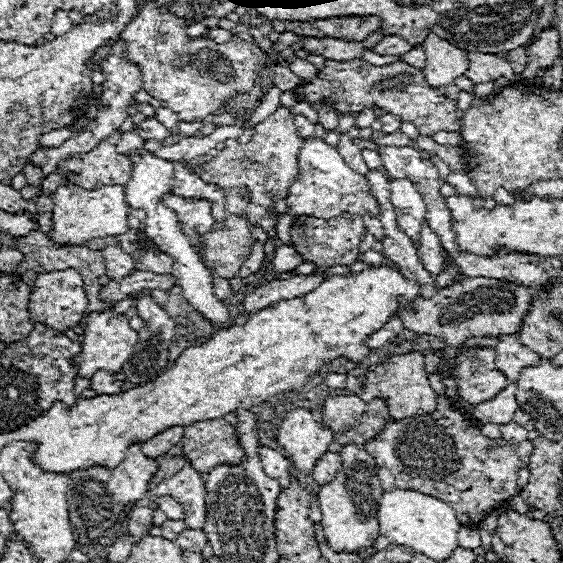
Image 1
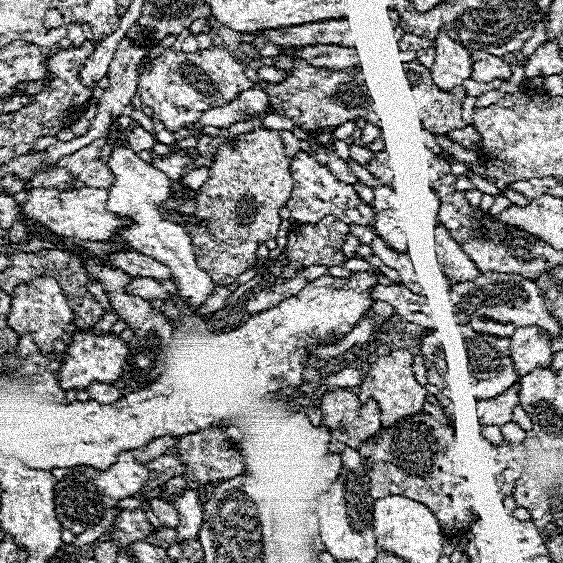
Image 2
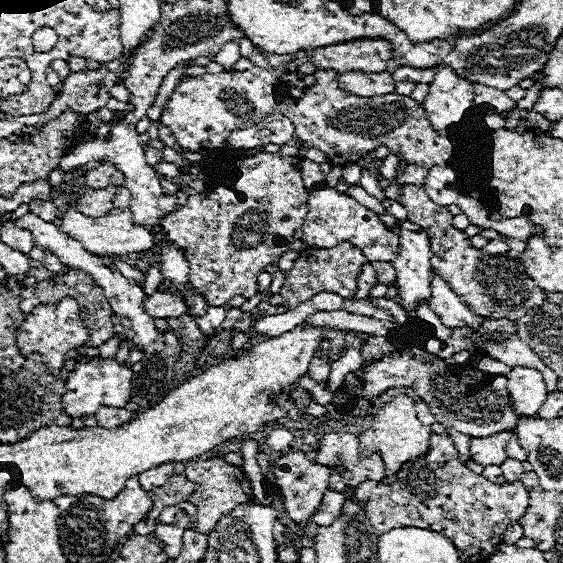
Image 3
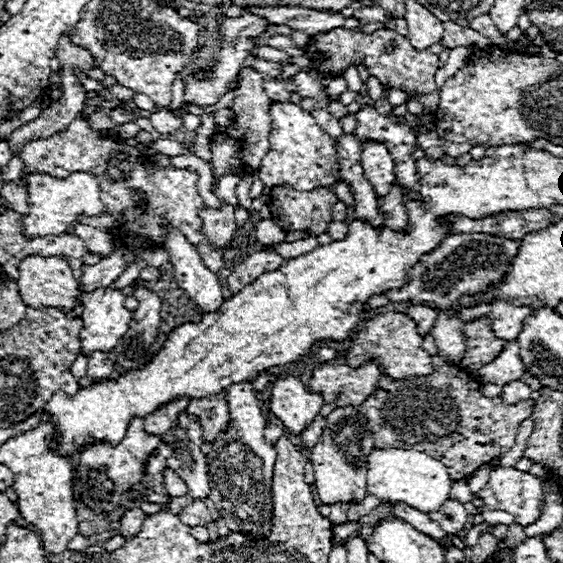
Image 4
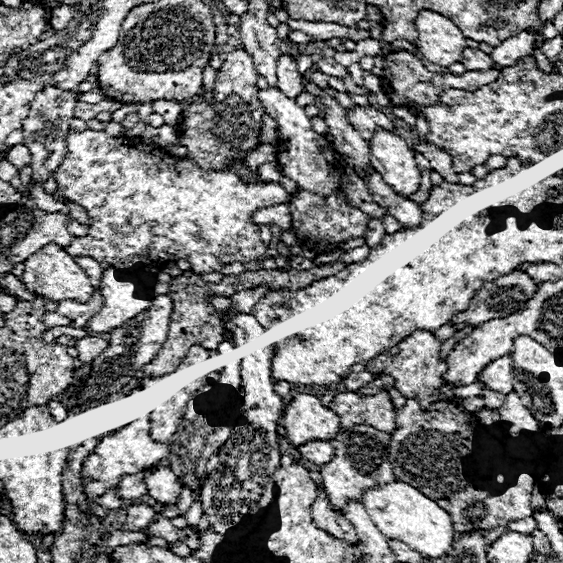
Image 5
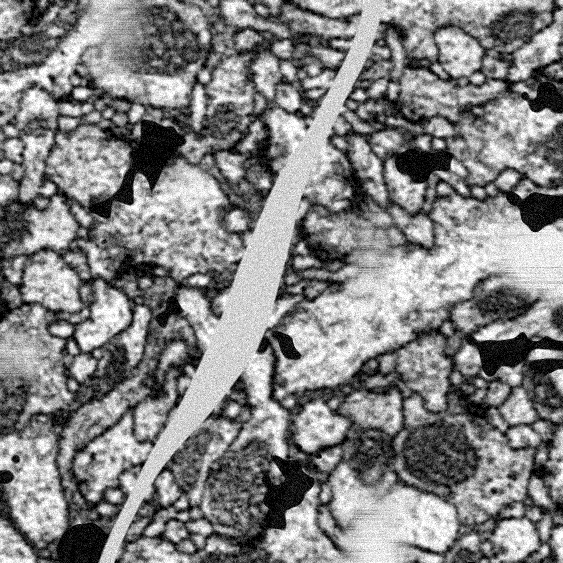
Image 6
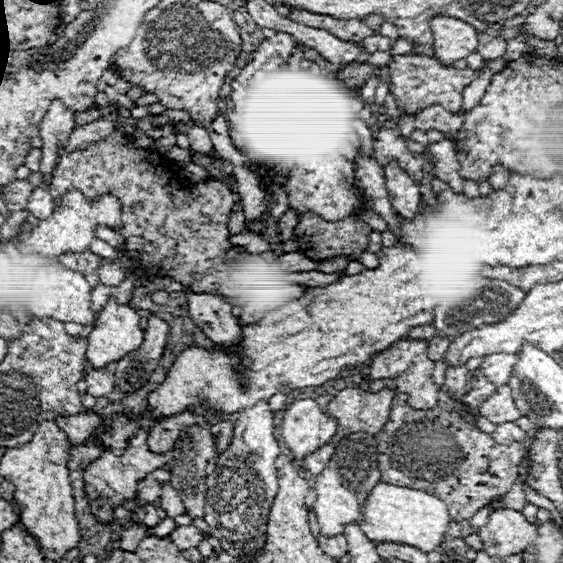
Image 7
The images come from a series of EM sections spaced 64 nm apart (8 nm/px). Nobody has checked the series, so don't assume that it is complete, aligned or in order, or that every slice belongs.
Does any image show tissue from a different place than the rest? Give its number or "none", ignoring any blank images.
none

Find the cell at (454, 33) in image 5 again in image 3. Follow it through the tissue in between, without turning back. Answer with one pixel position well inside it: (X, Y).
(450, 101)

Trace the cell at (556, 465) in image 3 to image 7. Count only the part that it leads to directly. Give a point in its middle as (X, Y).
(540, 390)

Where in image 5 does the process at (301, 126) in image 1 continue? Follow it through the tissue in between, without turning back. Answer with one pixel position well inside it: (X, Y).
(289, 81)

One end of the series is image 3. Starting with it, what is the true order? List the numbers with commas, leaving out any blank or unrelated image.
3, 2, 1, 4, 7, 6, 5

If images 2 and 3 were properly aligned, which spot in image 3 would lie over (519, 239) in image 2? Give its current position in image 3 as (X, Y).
(509, 282)

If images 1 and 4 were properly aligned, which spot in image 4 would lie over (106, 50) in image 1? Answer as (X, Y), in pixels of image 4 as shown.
(64, 31)

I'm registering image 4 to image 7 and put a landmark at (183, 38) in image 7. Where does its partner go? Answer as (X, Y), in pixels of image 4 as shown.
(126, 26)

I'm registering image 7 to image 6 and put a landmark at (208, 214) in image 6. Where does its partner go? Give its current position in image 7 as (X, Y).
(229, 232)

